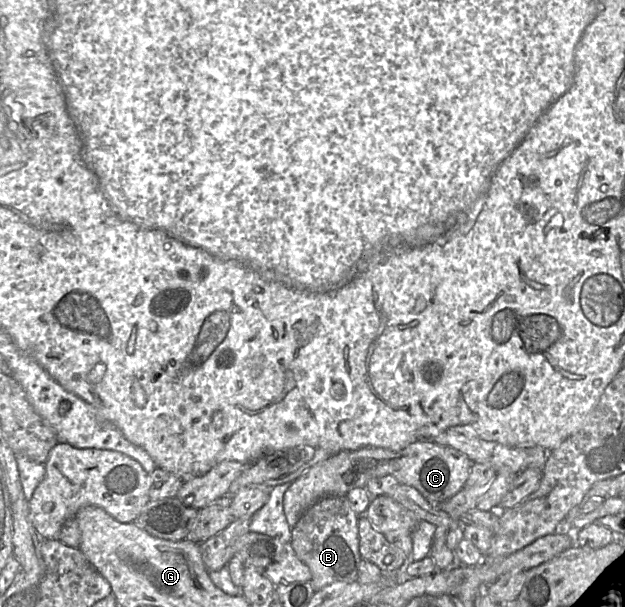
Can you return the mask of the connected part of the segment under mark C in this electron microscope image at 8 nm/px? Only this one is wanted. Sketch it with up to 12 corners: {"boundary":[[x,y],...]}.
{"boundary":[[425,440],[399,452],[343,451],[290,484],[293,528],[320,499],[392,476],[441,505],[464,488],[472,465]]}

